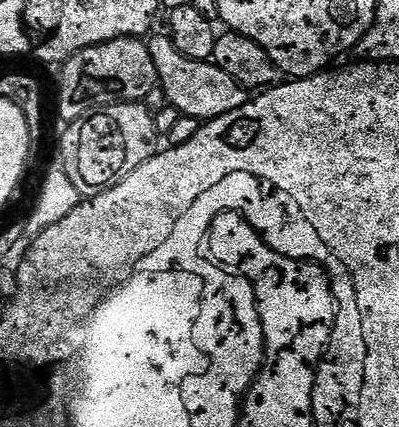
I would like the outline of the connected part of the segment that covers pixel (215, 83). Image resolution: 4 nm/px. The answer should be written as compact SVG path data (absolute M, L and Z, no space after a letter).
M172 35L152 37L148 43L153 59L164 73L167 72L166 79L179 87L182 103L188 105L186 113L190 117L206 122L227 112L237 111L249 101L251 96L245 90L246 85L230 69L223 69L211 60L189 57Z

